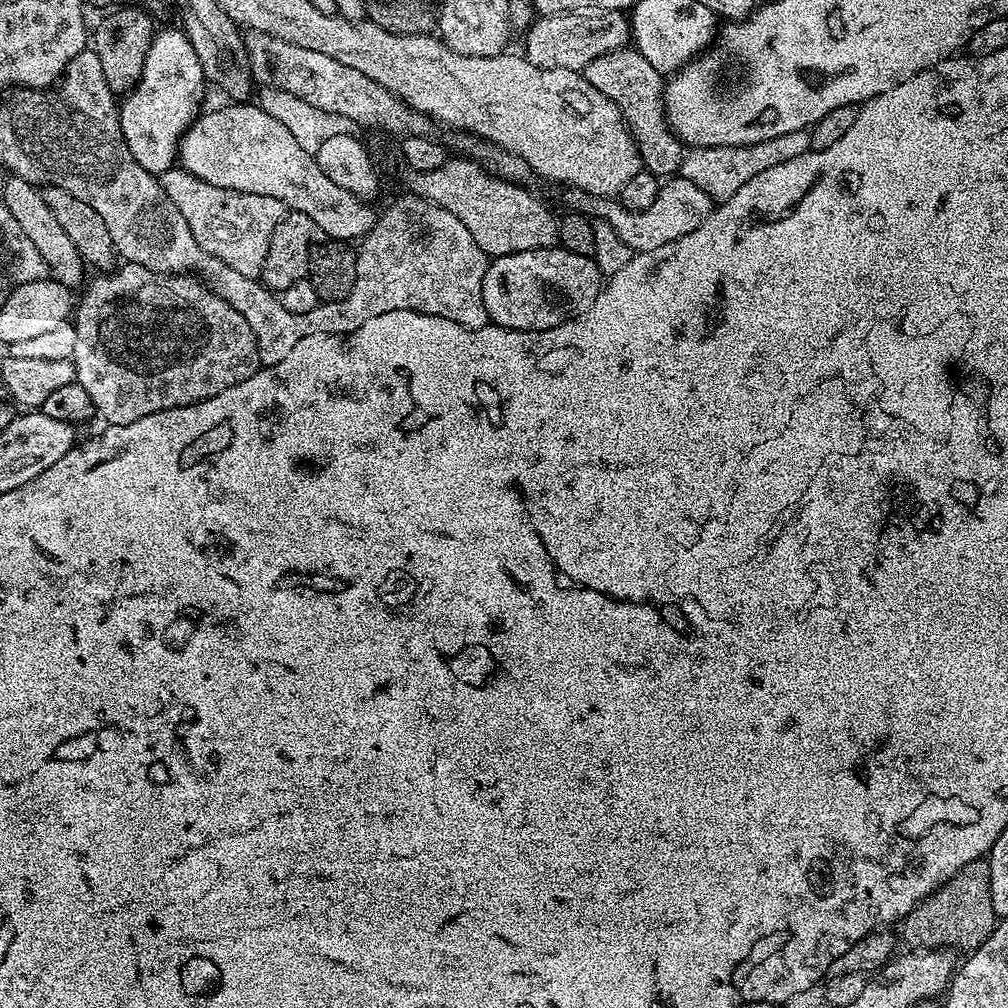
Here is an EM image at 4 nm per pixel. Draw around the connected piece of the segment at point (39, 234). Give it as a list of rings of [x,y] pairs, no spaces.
[[[9,175],[7,179],[8,181],[4,184],[4,196],[2,196],[3,204],[12,211],[18,226],[22,226],[22,230],[26,230],[26,236],[34,242],[35,249],[42,254],[47,269],[58,283],[65,284],[67,288],[73,290],[79,289],[79,284],[85,283],[85,260],[80,256],[75,244],[71,242],[66,230],[54,219],[52,211],[46,207],[40,188],[17,176]]]

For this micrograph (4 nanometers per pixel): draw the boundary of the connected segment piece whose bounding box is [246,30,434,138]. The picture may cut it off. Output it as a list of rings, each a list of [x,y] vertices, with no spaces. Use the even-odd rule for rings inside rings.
[[[249,31],[246,43],[248,65],[257,85],[297,95],[303,102],[320,110],[342,115],[353,125],[381,128],[384,132],[393,132],[396,138],[433,135],[434,122],[429,116],[414,110],[405,100],[398,99],[390,90],[378,86],[378,82],[366,78],[366,74],[350,70],[350,66],[342,66],[342,62],[335,58],[318,54],[318,50],[306,50],[306,46],[294,46],[294,42],[286,42],[265,32]]]

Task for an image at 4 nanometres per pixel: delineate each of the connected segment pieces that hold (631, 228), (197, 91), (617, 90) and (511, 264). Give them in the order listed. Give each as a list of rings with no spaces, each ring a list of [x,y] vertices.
[[[677,175],[667,182],[661,183],[658,198],[654,198],[654,203],[646,206],[646,210],[632,212],[624,207],[619,199],[609,198],[607,196],[591,196],[588,192],[569,191],[568,200],[573,209],[583,213],[589,218],[596,220],[605,220],[618,230],[618,238],[626,242],[626,246],[632,248],[633,253],[649,252],[658,250],[658,246],[666,246],[666,242],[674,242],[702,226],[706,218],[712,212],[714,201],[711,196],[706,194],[694,182],[690,182],[686,177]]]
[[[159,29],[153,35],[138,83],[123,97],[118,108],[127,148],[148,173],[162,176],[175,165],[180,139],[203,109],[206,87],[208,81],[201,60],[183,29]]]
[[[625,46],[602,54],[594,58],[584,68],[582,73],[624,116],[624,122],[628,131],[636,137],[636,146],[640,150],[640,158],[643,167],[653,172],[658,178],[672,178],[679,173],[686,155],[685,145],[676,137],[676,133],[668,127],[668,121],[664,114],[664,85],[665,77],[635,47]]]
[[[559,246],[522,250],[518,254],[495,257],[489,263],[482,282],[482,302],[486,302],[489,321],[498,327],[541,332],[590,310],[601,287],[602,277],[591,256],[574,254]]]

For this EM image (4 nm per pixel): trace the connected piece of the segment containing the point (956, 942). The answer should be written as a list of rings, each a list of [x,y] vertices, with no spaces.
[[[983,859],[962,866],[962,870],[954,874],[954,878],[947,880],[937,892],[932,892],[922,903],[917,904],[911,914],[904,917],[902,927],[904,927],[904,940],[908,943],[909,949],[957,950],[956,948],[961,948],[961,953],[967,954],[982,942],[986,942],[986,938],[990,938],[997,923],[998,917],[994,910],[994,902],[990,898],[990,866],[987,859]]]

